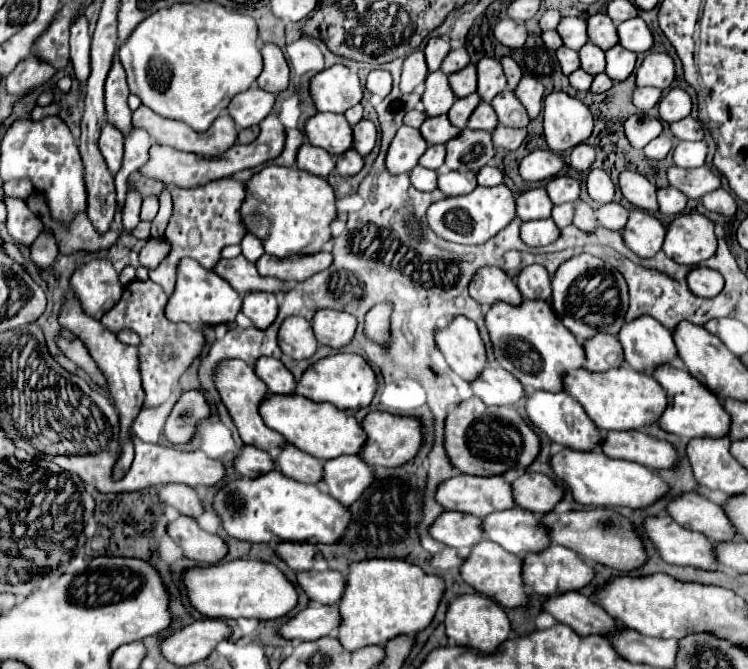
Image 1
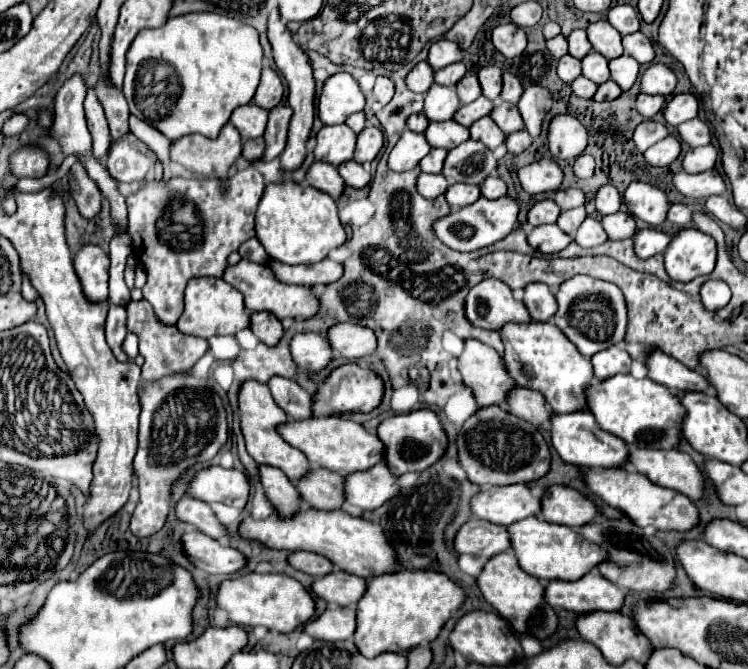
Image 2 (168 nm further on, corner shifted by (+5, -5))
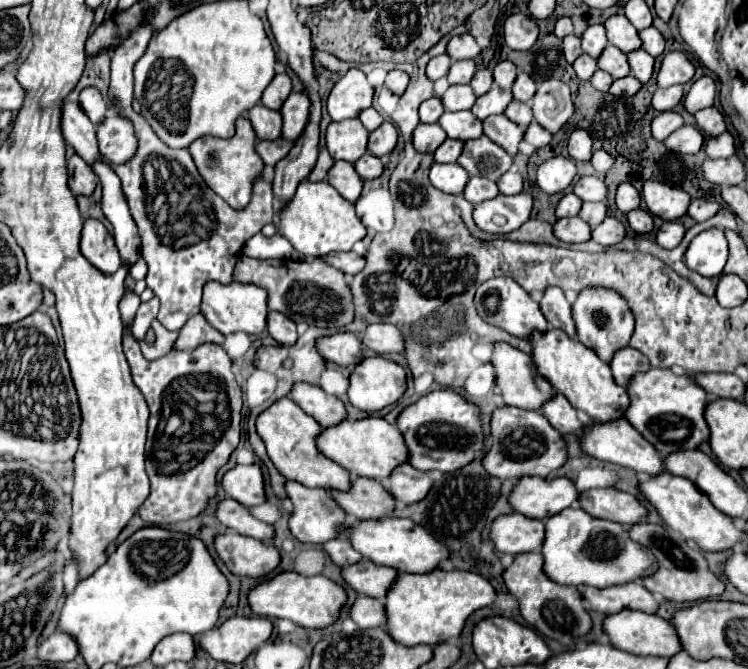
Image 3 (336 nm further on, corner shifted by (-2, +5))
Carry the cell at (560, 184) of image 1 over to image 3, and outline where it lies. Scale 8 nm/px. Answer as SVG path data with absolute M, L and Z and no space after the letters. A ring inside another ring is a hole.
M582 176L572 190L584 202L604 202L608 196L608 186L598 176Z

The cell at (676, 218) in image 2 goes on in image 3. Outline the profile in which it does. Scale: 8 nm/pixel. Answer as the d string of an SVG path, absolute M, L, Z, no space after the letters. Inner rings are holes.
M694 198L690 202L690 208L688 208L688 216L692 216L696 222L706 222L710 220L712 216L718 214L722 206L718 202L710 202L710 200L704 200L704 198Z

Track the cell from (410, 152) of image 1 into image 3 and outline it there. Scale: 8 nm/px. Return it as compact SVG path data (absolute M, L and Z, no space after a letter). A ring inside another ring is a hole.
M420 124L414 130L414 146L418 152L434 152L446 138L440 124Z

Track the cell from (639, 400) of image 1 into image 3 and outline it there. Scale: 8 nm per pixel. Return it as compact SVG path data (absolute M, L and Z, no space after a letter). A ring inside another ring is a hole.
M652 368L646 374L636 374L628 384L630 406L624 418L662 454L694 450L710 438L710 428L704 418L704 408L710 402L708 394L688 374L674 374L670 368Z

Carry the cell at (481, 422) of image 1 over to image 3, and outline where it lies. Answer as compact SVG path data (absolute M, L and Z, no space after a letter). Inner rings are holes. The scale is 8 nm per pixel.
M498 408L492 414L492 436L490 436L490 452L484 458L484 468L488 474L500 480L518 480L524 476L540 476L546 478L550 472L558 470L566 462L566 444L560 432L552 428L552 424L540 414L532 410L520 408Z

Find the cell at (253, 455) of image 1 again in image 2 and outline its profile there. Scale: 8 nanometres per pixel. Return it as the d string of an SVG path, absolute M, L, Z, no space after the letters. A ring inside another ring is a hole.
M259 466L259 478L261 478L263 490L265 490L269 502L283 516L291 516L301 508L299 492L295 490L293 482L285 476L285 472L281 472L279 468L273 468L273 466Z

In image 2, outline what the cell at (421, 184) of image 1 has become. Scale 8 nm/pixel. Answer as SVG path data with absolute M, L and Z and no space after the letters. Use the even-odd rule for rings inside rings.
M419 174L419 178L417 178L417 192L423 198L437 198L437 196L445 194L447 186L449 184L443 174Z

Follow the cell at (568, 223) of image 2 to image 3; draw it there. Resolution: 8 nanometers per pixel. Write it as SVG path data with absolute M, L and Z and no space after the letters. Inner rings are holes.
M584 202L580 210L580 218L588 222L592 228L596 228L608 214L608 206L604 202Z

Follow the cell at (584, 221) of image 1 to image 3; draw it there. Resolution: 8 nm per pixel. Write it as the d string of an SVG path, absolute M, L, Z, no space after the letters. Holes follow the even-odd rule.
M608 216L600 226L592 230L592 240L596 240L602 246L616 246L616 242L622 242L624 236L626 236L624 224L614 216Z

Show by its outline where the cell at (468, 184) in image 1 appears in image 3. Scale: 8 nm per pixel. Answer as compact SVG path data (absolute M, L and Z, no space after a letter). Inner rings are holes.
M470 178L470 182L466 184L464 190L464 198L472 204L480 204L486 200L492 200L500 194L496 182L488 182L486 178Z

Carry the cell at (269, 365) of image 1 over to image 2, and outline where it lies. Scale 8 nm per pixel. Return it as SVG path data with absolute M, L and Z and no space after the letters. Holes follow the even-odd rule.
M273 376L267 382L273 400L287 412L291 420L303 420L311 416L311 394L307 394L295 380Z

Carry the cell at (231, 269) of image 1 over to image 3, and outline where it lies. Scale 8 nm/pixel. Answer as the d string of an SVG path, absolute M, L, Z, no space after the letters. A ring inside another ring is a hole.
M242 256L234 268L234 280L256 284L268 290L270 310L282 312L294 322L306 322L318 328L344 328L354 320L352 292L342 270L334 270L324 260L254 260Z

